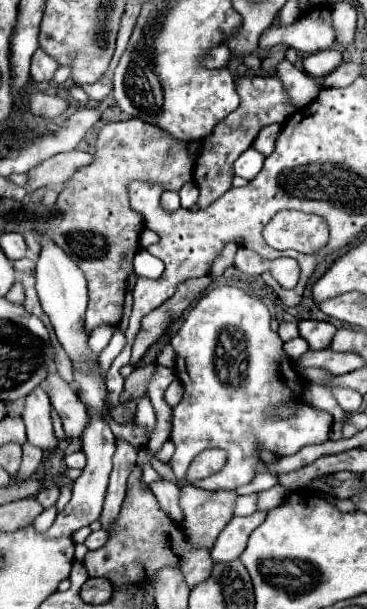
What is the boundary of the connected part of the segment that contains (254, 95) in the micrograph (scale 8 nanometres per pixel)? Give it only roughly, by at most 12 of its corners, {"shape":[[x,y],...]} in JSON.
{"shape":[[237,78],[239,106],[209,136],[193,174],[207,208],[259,130],[293,114],[279,78]]}

